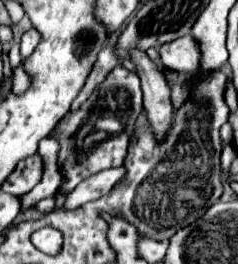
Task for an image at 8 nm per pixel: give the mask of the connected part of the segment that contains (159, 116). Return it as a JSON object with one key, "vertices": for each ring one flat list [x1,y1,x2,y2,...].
{"vertices":[[141,50,131,52,133,62,137,64,141,88,143,88,143,106,147,110,149,122,157,132,157,138,163,138,169,122,173,118,173,104,171,104,171,90,169,84,159,68,157,62,149,60,149,56]]}

